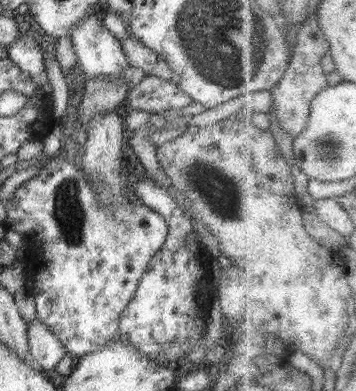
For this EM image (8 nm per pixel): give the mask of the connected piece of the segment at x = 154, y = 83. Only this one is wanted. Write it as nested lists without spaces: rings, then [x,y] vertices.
[[[146,76],[126,95],[128,109],[146,110],[160,113],[168,110],[180,111],[192,103],[192,99],[183,93],[177,82],[169,82],[152,76]]]

